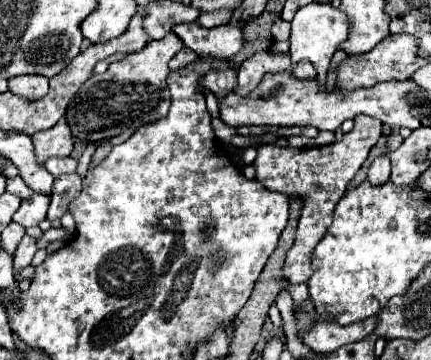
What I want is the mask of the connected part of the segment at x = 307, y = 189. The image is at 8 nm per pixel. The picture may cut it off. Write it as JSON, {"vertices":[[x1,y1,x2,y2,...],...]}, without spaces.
{"vertices":[[356,115,354,129,332,145,298,149,298,147,280,147,270,143,270,145,260,145,256,149,258,151,258,157,254,159,256,179,270,191,284,193,288,197,298,197,302,201,302,215,298,219,296,241,290,247,282,267,284,277,290,283,300,283,310,279,312,253,332,223,332,211,336,203,342,199,350,179,354,179,356,171,366,161,370,147,374,145,376,139,380,139,380,135,382,135,382,123,378,119]]}

